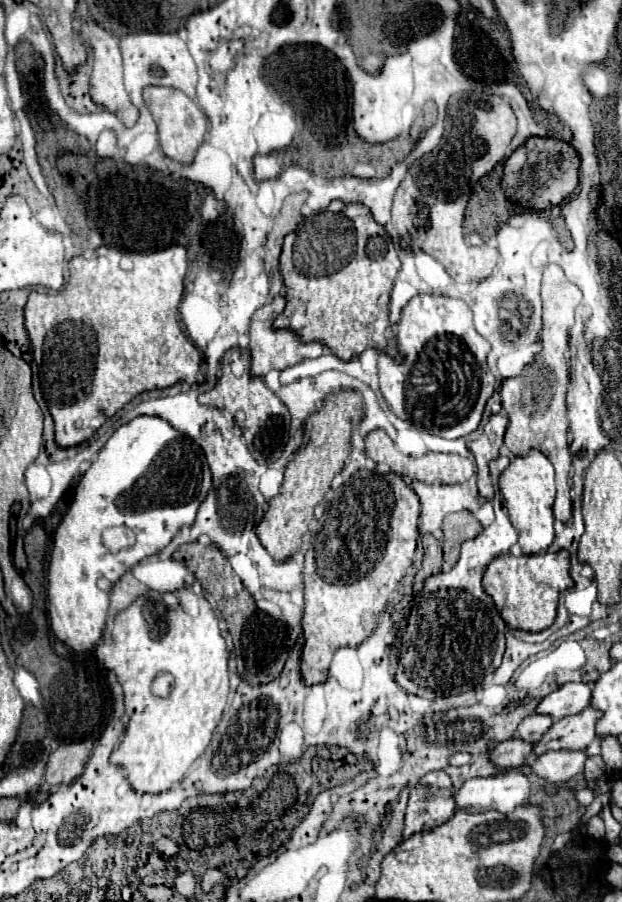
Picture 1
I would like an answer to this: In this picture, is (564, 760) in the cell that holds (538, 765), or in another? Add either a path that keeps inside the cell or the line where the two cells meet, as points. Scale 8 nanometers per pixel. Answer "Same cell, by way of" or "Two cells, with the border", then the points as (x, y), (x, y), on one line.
Same cell, by way of (551, 760)

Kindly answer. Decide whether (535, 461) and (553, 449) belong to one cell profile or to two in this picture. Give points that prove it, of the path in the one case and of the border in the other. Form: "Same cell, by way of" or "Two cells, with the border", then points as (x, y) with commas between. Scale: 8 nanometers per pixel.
Two cells, with the border (515, 456), (526, 456), (532, 449), (537, 449), (543, 452), (551, 461), (551, 464), (553, 464), (556, 476), (556, 498), (553, 506), (554, 519)

